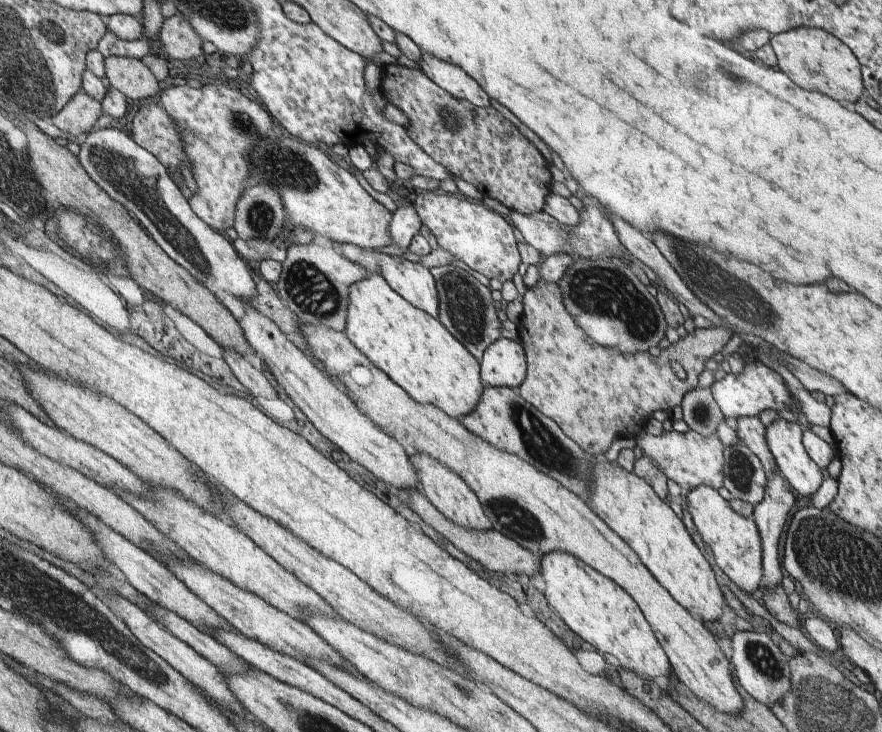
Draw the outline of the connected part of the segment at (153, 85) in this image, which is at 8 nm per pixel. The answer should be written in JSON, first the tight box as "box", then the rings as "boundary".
{"box":[105,56,160,100],"boundary":[[[111,56],[105,58],[105,76],[109,83],[124,96],[132,100],[142,100],[156,96],[160,90],[158,80],[146,68],[142,59]]]}

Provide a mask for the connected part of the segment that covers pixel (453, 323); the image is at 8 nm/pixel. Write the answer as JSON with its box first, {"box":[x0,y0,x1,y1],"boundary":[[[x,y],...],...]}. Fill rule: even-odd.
{"box":[429,263,502,361],"boundary":[[[452,263],[429,269],[435,278],[439,296],[437,319],[477,361],[480,361],[485,350],[501,337],[502,322],[496,315],[499,305],[492,299],[491,290],[478,281],[472,272]]]}

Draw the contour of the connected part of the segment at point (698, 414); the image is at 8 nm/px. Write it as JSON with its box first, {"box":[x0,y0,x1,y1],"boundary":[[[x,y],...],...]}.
{"box":[681,387,726,437],"boundary":[[[696,387],[689,390],[681,402],[683,420],[690,430],[709,437],[716,435],[717,428],[726,420],[710,388]]]}

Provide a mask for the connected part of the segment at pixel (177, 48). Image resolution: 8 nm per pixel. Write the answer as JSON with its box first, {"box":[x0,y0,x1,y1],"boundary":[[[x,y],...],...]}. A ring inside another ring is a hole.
{"box":[159,14,202,58],"boundary":[[[185,14],[165,18],[159,31],[160,48],[165,58],[196,58],[202,54],[202,41]]]}

